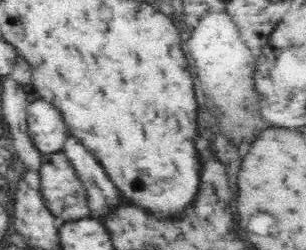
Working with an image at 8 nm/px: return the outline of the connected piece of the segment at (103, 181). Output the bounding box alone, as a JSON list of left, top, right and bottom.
[63,136,119,218]

